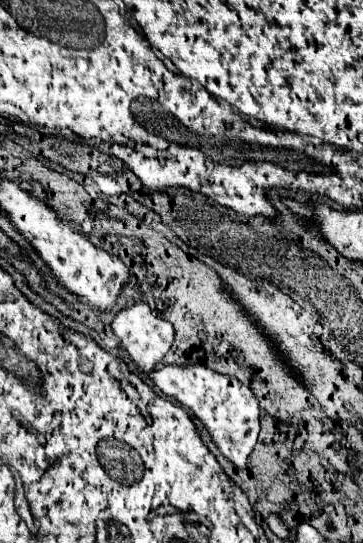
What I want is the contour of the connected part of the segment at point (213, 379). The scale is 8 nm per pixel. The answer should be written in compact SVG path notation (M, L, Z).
M187 364L187 366L163 366L161 370L151 372L153 382L159 386L159 390L173 400L177 400L181 406L189 408L195 418L201 420L201 424L207 428L211 440L217 444L221 454L235 466L245 468L247 458L253 452L259 436L259 400L255 398L253 390L245 384L241 384L233 376L219 374L211 368L205 368L201 364Z

